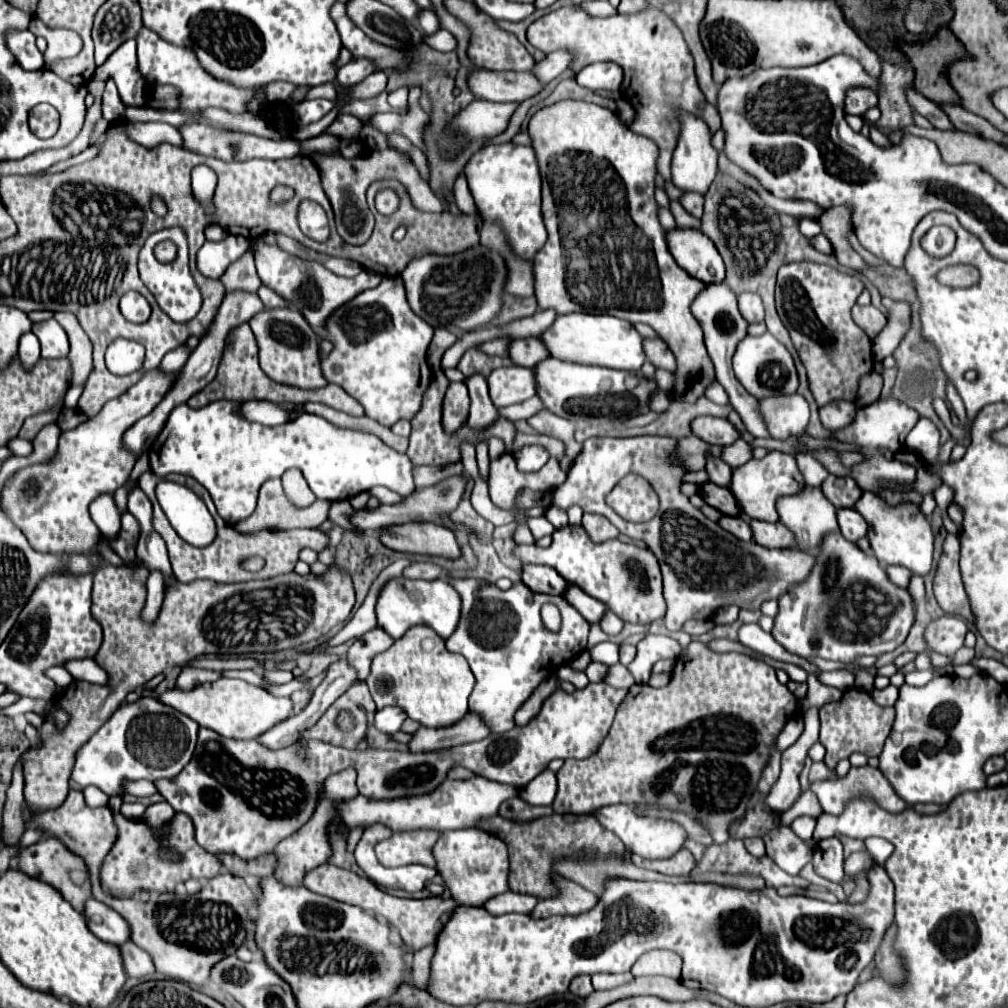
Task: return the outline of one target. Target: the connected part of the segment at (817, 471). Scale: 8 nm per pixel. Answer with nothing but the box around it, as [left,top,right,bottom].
[795,455,827,487]

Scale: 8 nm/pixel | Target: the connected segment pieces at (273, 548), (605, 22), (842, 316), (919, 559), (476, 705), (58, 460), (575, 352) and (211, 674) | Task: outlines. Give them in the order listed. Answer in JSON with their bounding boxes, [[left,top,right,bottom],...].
[[139,471,329,583],[527,5,721,181],[775,261,873,407],[855,491,935,577],[445,579,589,735],[3,369,179,553],[541,313,647,371],[177,667,221,691]]

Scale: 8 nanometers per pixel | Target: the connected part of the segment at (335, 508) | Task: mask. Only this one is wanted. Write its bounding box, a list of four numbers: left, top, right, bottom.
[329,501,363,535]

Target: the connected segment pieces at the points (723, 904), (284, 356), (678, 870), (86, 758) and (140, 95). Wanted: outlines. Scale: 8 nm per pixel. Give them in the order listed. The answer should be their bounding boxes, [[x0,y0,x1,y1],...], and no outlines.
[[429,865,895,1007],[249,309,327,389],[631,848,697,875],[71,697,199,797],[95,39,145,107]]

